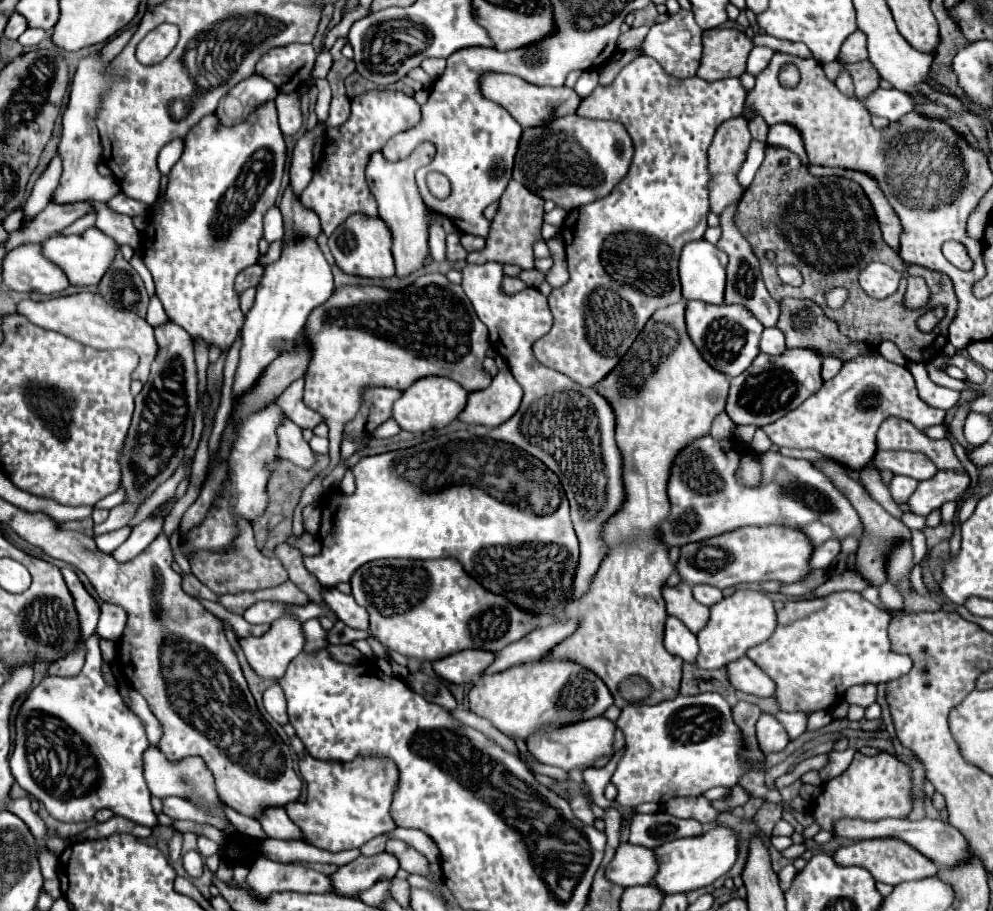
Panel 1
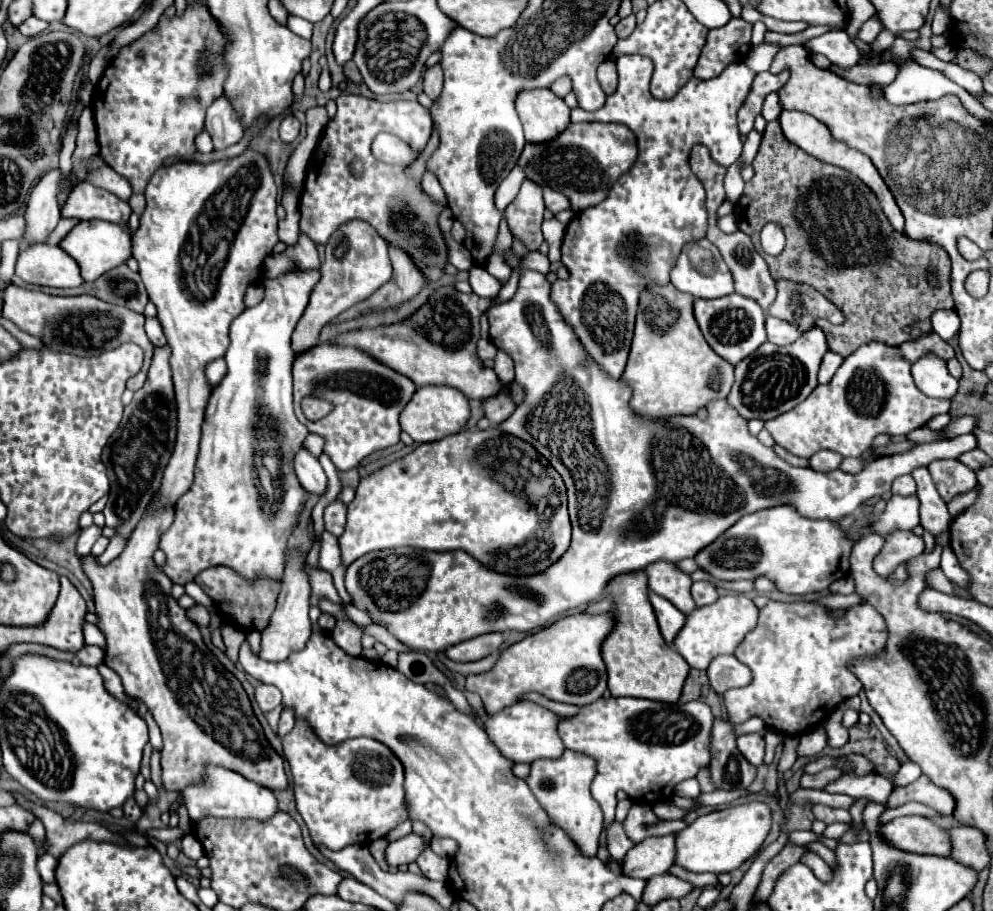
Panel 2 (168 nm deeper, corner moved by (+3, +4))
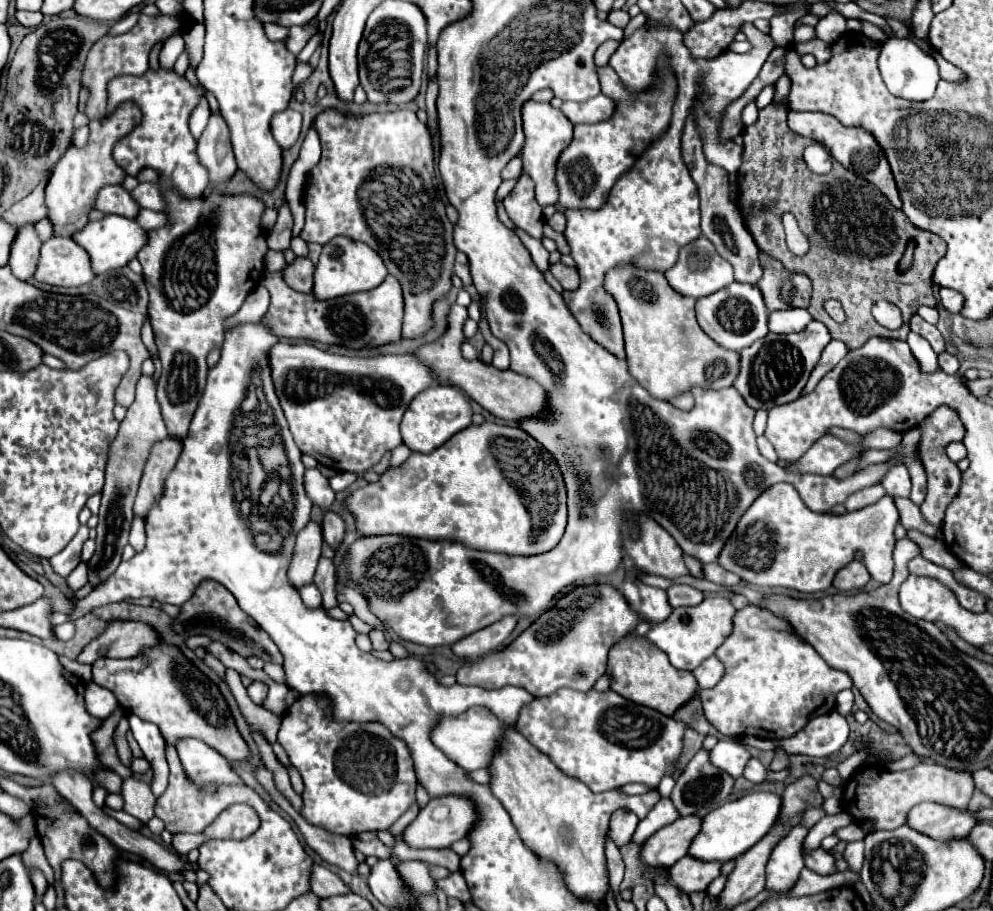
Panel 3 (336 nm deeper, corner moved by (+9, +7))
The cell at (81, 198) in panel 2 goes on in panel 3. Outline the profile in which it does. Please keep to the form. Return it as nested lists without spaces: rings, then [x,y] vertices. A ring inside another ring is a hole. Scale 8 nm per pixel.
[[[121,185],[101,187],[95,201],[93,201],[93,209],[101,211],[105,215],[115,213],[115,215],[129,217],[129,219],[133,219],[139,213],[137,203],[133,203],[131,195]]]

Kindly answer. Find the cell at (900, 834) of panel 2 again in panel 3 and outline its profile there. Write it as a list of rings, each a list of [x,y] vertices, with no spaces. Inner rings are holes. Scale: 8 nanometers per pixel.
[[[921,803],[907,813],[907,825],[915,831],[941,841],[965,839],[977,821],[959,809],[949,809],[937,803]]]

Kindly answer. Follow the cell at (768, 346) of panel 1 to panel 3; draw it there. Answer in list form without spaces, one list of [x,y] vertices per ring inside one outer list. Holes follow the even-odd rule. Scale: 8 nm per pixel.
[[[787,309],[769,313],[769,331],[771,333],[799,333],[807,327],[811,315],[807,309]]]

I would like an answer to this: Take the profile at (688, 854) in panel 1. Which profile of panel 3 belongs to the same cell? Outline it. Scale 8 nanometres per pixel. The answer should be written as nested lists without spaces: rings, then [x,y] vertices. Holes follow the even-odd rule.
[[[759,791],[759,793],[749,793],[737,801],[731,801],[731,803],[725,803],[725,805],[713,809],[711,813],[707,813],[703,817],[701,829],[689,847],[689,855],[693,859],[719,861],[719,863],[737,859],[739,855],[749,851],[759,839],[763,839],[771,831],[773,823],[777,821],[779,807],[781,807],[779,795]]]

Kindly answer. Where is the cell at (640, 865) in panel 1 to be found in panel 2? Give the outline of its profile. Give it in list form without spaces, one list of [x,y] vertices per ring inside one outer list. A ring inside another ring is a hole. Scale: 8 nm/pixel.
[[[675,834],[661,838],[647,838],[635,844],[623,860],[623,874],[631,878],[649,880],[665,874],[675,862]]]

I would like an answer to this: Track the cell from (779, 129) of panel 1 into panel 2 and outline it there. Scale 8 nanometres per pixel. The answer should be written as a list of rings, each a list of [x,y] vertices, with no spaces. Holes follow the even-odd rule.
[[[783,110],[781,116],[779,116],[779,122],[781,122],[783,134],[785,134],[785,138],[787,138],[789,142],[797,144],[797,146],[803,148],[807,154],[811,154],[811,156],[815,156],[815,158],[819,158],[819,160],[823,160],[823,162],[827,162],[827,164],[843,166],[843,168],[849,170],[851,174],[859,176],[859,178],[877,194],[877,198],[879,198],[879,202],[881,202],[881,206],[883,206],[883,212],[885,212],[885,216],[889,218],[889,222],[893,224],[893,228],[895,228],[897,232],[903,232],[903,214],[901,214],[901,210],[899,210],[899,206],[897,206],[897,202],[895,202],[891,190],[887,188],[887,184],[885,184],[883,178],[879,176],[879,172],[877,172],[875,164],[871,162],[871,158],[867,158],[867,154],[863,154],[863,152],[859,152],[859,150],[847,146],[845,142],[835,140],[833,134],[831,134],[831,130],[827,130],[827,126],[823,126],[823,122],[819,122],[817,118],[805,114],[805,112]]]

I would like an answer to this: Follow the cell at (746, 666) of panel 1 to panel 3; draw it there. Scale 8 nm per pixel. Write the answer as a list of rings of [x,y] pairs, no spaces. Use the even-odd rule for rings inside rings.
[[[713,655],[709,659],[705,659],[695,671],[693,671],[697,683],[699,683],[699,689],[711,689],[715,687],[723,675],[725,675],[725,665]]]

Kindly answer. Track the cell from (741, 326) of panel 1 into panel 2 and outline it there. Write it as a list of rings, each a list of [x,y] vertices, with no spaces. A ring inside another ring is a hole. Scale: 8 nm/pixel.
[[[737,292],[715,300],[695,300],[695,318],[709,346],[731,364],[737,364],[739,360],[753,354],[767,340],[765,312],[751,298],[745,298]]]

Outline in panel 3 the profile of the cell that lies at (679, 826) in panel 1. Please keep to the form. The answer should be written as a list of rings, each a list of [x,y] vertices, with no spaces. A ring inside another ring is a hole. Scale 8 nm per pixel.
[[[617,809],[609,823],[609,835],[617,843],[617,847],[631,841],[631,835],[635,833],[639,823],[639,817],[629,809]]]

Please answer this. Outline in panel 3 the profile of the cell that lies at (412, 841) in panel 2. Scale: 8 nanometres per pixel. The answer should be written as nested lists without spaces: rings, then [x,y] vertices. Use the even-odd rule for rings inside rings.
[[[449,795],[445,799],[431,799],[427,807],[419,811],[417,819],[403,831],[403,841],[411,849],[449,847],[453,841],[463,839],[469,833],[473,819],[477,819],[477,815],[473,815],[473,803],[469,803],[469,799],[457,799],[457,795]]]

